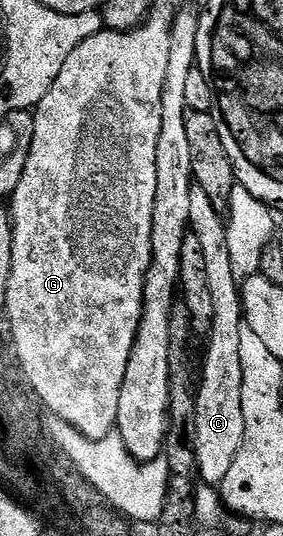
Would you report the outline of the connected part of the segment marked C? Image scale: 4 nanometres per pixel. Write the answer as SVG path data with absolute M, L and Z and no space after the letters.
M197 184L191 185L188 197L188 230L200 240L204 251L207 288L212 294L212 307L215 309L206 342L206 359L202 362L202 374L200 370L200 381L194 395L192 445L197 477L207 487L217 487L225 483L228 468L232 468L232 460L236 460L244 440L244 378L240 368L240 328L244 325L244 315L240 282L232 272L232 256L228 252L223 215L222 218L218 215L219 207Z

